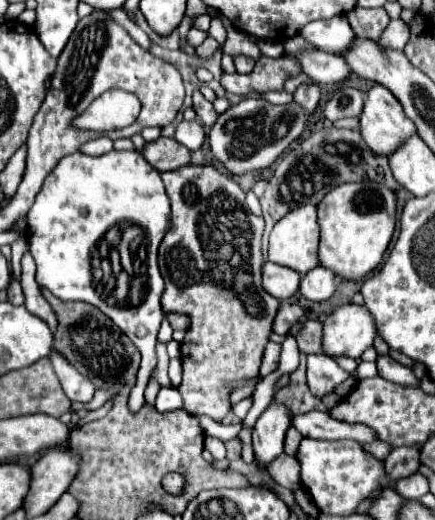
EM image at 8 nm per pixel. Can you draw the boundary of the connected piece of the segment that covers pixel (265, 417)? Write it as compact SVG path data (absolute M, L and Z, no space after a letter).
M271 403L253 427L253 451L261 467L283 453L285 433L291 427L291 411L283 403Z

